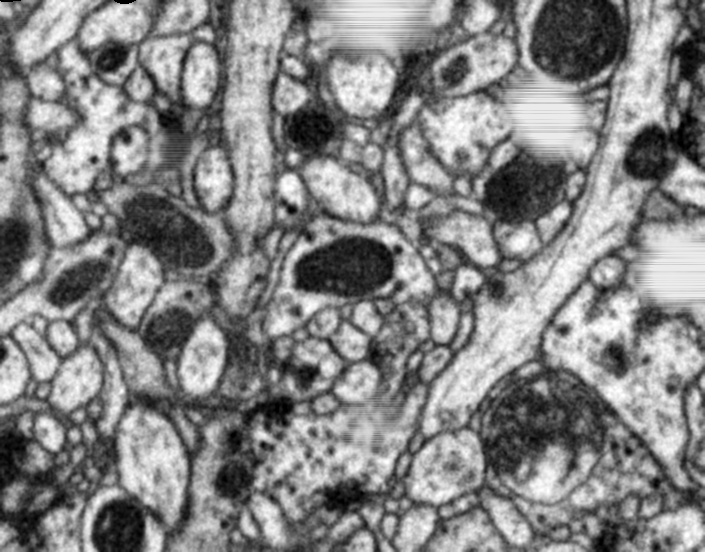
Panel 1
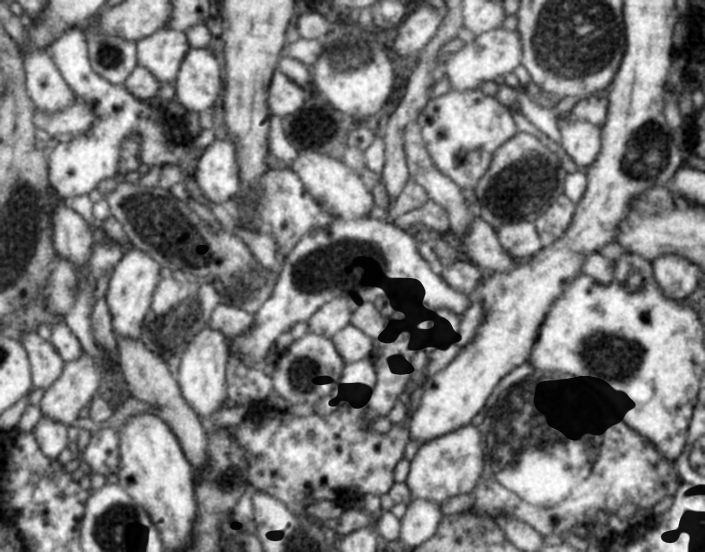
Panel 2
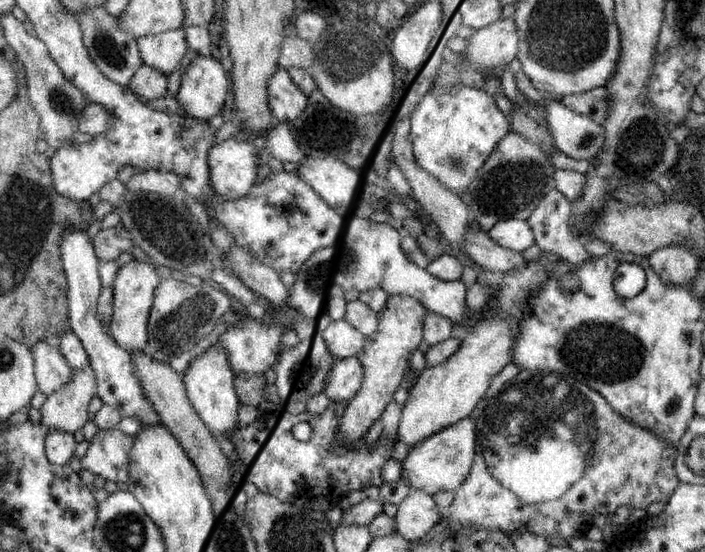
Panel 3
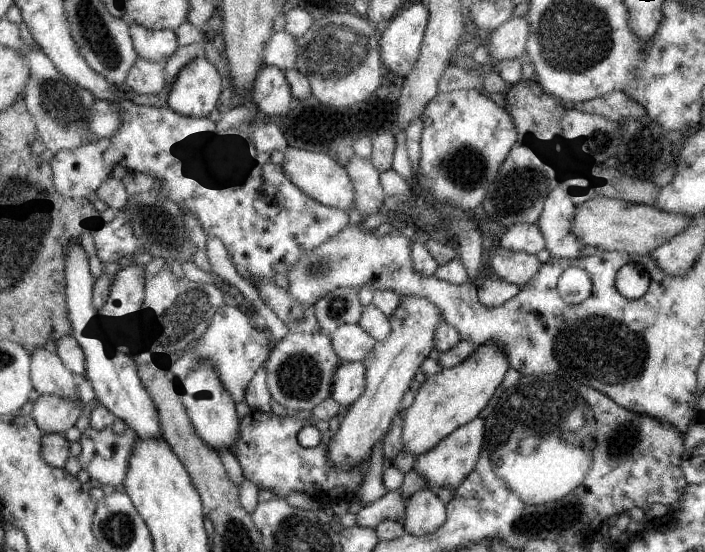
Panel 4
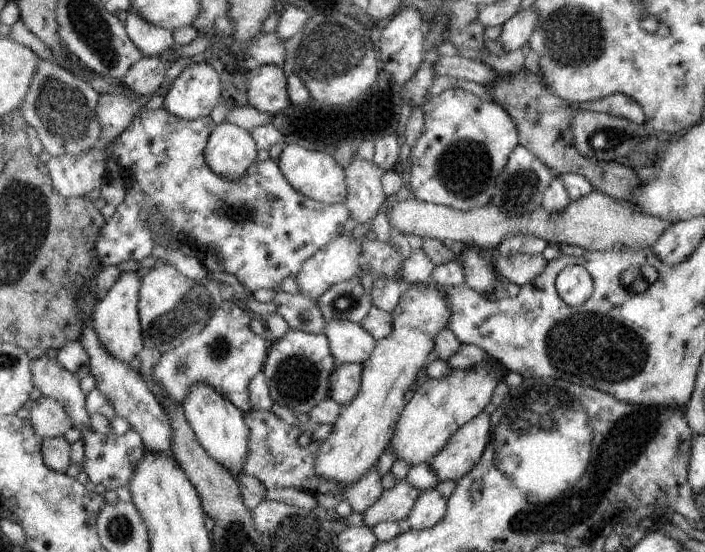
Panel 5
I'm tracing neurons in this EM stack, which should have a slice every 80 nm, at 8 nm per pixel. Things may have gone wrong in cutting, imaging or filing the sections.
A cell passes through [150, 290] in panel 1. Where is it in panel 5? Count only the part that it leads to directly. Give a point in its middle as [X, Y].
[117, 319]

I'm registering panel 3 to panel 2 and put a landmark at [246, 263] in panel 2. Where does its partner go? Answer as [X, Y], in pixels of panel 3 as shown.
[256, 267]

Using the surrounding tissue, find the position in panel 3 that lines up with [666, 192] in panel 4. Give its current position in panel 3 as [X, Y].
[661, 190]

